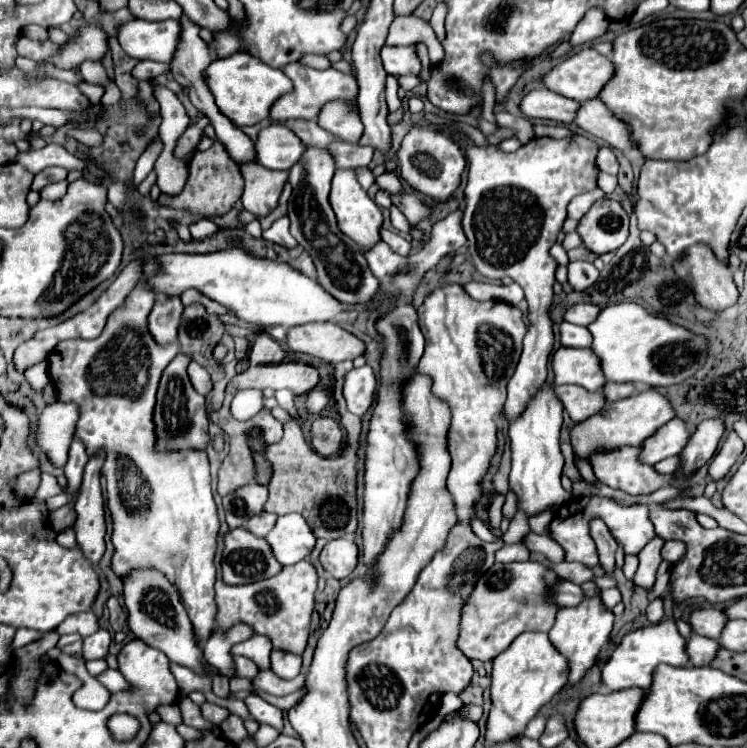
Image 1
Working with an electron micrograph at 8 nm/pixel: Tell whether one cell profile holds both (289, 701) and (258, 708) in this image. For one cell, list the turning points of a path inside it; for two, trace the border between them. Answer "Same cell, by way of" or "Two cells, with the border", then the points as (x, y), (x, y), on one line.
Two cells, with the border (255, 693), (256, 695), (261, 695), (261, 698), (270, 702), (273, 706), (282, 708), (283, 711)

